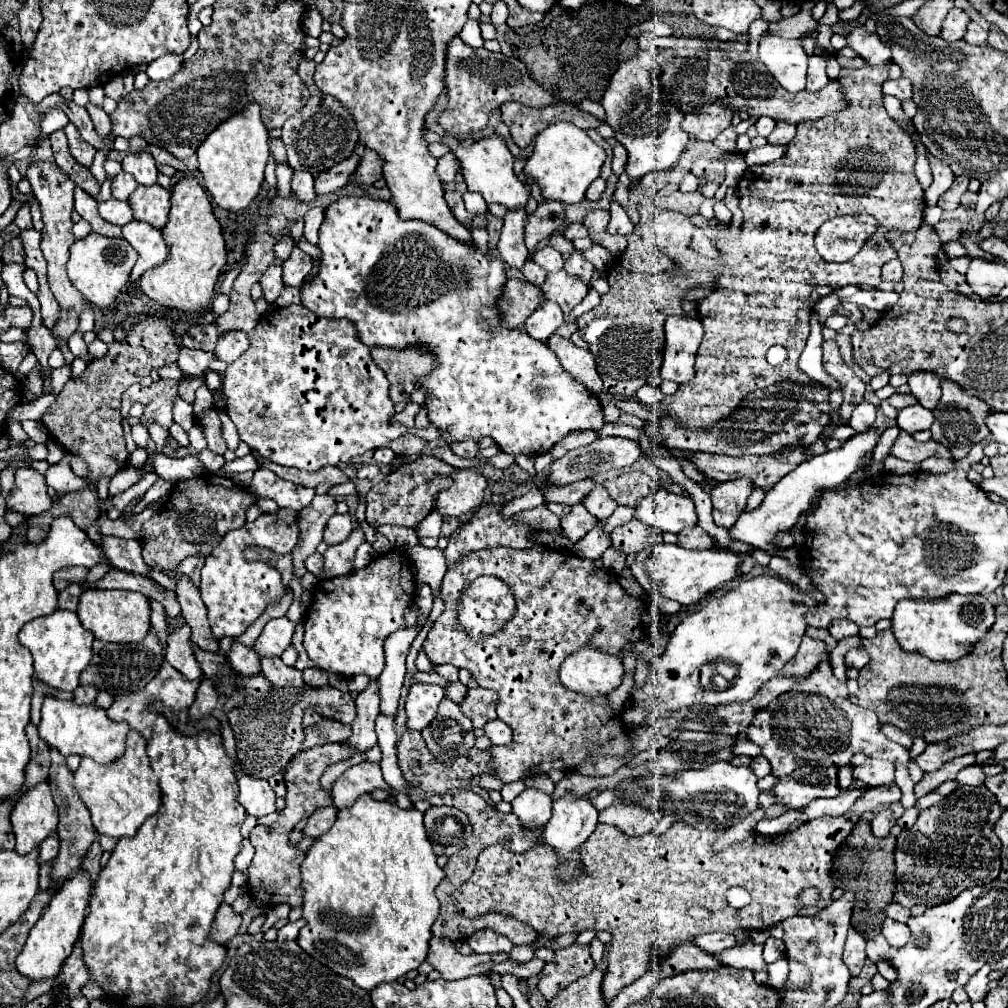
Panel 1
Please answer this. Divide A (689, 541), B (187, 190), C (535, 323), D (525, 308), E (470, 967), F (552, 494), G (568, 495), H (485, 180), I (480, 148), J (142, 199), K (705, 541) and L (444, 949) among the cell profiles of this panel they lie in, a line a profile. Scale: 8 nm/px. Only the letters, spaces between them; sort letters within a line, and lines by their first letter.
A K
B
C
D
E L
F G
H I
J

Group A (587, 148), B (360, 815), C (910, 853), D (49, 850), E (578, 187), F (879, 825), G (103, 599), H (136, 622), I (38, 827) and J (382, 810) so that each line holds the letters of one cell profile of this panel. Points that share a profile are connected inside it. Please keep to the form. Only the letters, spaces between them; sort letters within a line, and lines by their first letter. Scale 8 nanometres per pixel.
A E
B J
C
D
F
G H
I

